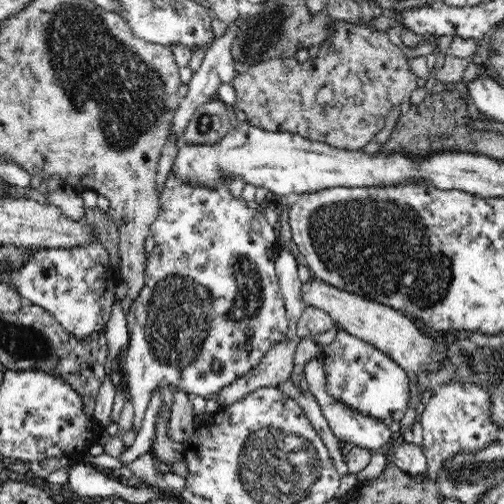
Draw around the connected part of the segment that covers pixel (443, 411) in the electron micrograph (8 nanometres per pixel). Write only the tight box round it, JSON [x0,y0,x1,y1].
[420,382,502,478]

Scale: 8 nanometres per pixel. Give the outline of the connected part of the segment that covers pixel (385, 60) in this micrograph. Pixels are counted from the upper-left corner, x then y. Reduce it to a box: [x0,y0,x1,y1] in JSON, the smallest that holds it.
[232,19,419,150]

